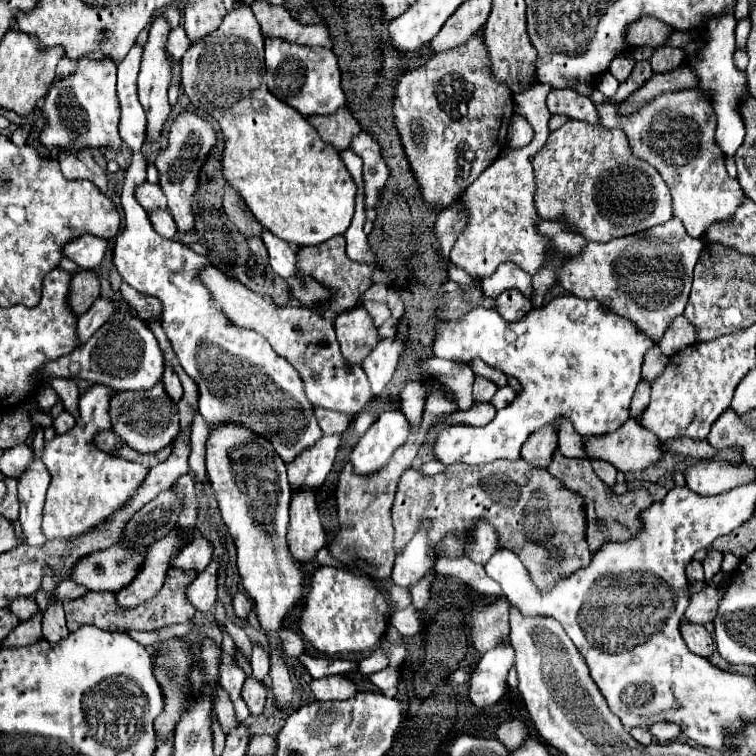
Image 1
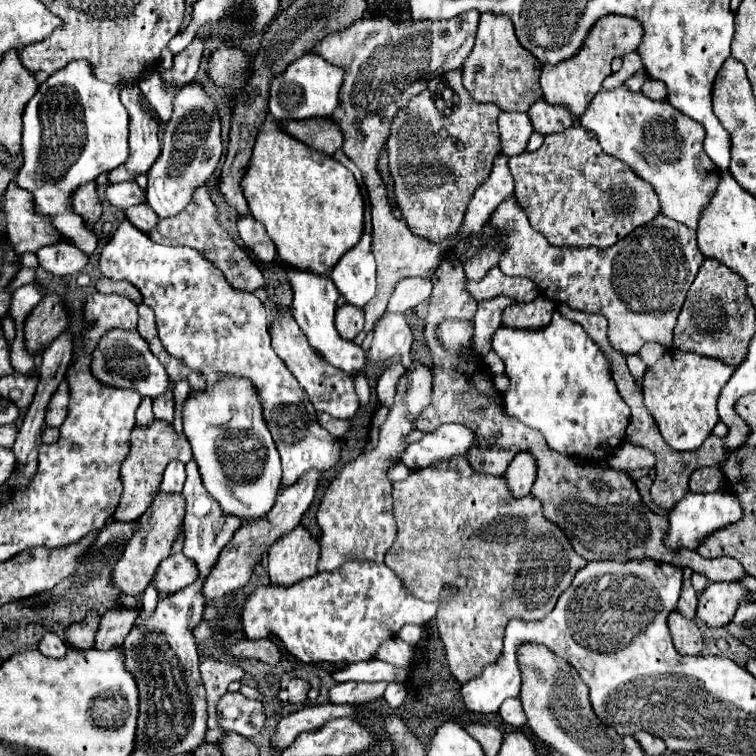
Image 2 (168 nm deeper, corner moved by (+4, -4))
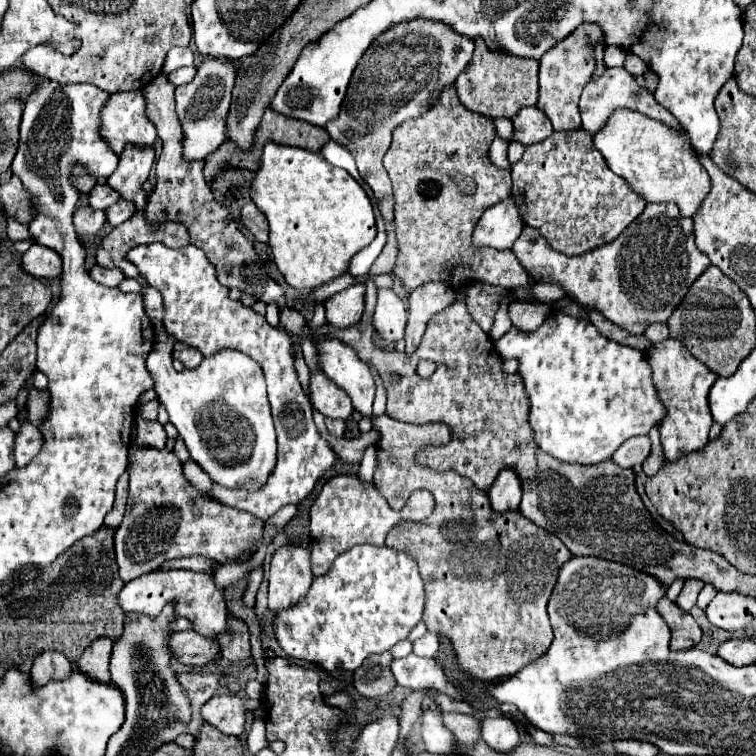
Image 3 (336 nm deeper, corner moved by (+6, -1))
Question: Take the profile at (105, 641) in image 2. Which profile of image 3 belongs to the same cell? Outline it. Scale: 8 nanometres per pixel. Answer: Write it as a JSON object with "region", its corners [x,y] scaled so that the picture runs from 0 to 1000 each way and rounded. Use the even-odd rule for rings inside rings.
{"region":[[[144,841],[128,844],[120,849],[120,854],[112,857],[110,868],[99,876],[112,892],[120,892],[120,897],[131,897],[134,902],[147,902],[147,889],[144,889],[144,873],[147,873],[147,857],[149,847]]]}

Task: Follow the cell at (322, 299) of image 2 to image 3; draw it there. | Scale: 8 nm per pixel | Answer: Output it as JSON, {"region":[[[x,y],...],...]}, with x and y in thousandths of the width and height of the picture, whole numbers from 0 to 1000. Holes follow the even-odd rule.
{"region":[[[422,444],[417,452],[417,466],[427,492],[464,524],[467,540],[475,548],[491,550],[496,505],[485,481],[472,474],[470,463],[440,444]]]}

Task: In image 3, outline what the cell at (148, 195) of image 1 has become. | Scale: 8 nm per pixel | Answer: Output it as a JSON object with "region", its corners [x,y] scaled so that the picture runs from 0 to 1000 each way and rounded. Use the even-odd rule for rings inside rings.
{"region":[[[126,243],[126,251],[118,254],[118,270],[128,278],[142,278],[142,272],[149,272],[157,262],[157,254],[144,243]]]}

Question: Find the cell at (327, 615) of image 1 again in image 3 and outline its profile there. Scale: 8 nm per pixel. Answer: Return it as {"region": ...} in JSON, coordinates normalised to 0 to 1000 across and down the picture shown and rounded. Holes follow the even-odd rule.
{"region":[[[470,722],[454,730],[440,751],[414,765],[409,783],[388,802],[364,812],[358,823],[358,836],[380,868],[417,876],[433,889],[446,886],[472,886],[480,873],[499,862],[512,862],[522,849],[536,847],[544,831],[557,820],[560,812],[560,767],[544,735],[522,730],[512,722]]]}

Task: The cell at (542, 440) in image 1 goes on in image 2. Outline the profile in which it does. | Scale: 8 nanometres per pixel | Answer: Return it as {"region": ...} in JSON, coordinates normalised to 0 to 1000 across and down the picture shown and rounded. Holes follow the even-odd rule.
{"region":[[[684,599],[684,604],[679,604],[671,623],[665,626],[671,644],[673,644],[673,652],[679,657],[700,655],[705,636],[708,636],[708,626],[710,626],[708,607],[700,599]]]}

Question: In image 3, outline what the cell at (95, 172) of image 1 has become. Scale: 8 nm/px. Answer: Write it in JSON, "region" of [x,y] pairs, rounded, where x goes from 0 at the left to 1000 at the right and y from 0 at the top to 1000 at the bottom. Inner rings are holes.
{"region":[[[107,272],[99,278],[97,286],[99,294],[99,304],[104,312],[115,312],[115,310],[128,310],[139,294],[139,280],[136,278],[126,278],[120,272]]]}

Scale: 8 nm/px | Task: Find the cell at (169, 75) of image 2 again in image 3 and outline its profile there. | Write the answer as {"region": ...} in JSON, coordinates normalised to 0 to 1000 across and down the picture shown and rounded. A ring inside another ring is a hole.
{"region":[[[250,87],[250,90],[237,90],[237,93],[226,95],[226,98],[221,98],[221,103],[224,103],[224,108],[226,108],[229,114],[242,114],[242,111],[250,111],[250,108],[255,106],[255,101],[258,101],[258,87]]]}

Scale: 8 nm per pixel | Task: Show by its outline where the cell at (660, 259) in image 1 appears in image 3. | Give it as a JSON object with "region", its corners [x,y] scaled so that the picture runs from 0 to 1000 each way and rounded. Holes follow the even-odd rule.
{"region":[[[890,267],[856,270],[851,283],[840,288],[808,323],[779,331],[769,339],[747,339],[721,320],[708,302],[694,302],[679,333],[689,352],[702,362],[705,373],[737,376],[758,399],[787,407],[813,431],[837,444],[848,444],[856,431],[882,426],[911,378],[940,349],[922,331],[917,312],[917,291],[903,288]]]}

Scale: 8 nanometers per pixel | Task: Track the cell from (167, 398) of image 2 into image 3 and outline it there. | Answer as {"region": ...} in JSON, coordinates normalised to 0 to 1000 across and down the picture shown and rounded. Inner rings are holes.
{"region":[[[197,529],[184,540],[184,548],[194,556],[205,556],[208,553],[208,542],[210,542],[210,532],[208,529]]]}

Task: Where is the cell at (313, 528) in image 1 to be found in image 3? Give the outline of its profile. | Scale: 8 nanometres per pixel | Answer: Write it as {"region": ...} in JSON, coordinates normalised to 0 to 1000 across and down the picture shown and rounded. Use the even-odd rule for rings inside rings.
{"region":[[[385,717],[364,728],[356,746],[356,807],[369,810],[385,802],[409,780],[414,767],[409,738],[409,725]]]}

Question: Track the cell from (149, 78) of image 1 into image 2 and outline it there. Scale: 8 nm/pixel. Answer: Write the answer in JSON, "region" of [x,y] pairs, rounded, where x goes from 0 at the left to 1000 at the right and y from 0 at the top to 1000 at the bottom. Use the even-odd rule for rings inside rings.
{"region":[[[168,112],[160,115],[160,134],[171,147],[171,197],[173,205],[165,218],[144,229],[144,242],[173,239],[184,231],[194,231],[200,218],[210,208],[210,165],[208,160],[187,144],[184,139],[184,115]]]}

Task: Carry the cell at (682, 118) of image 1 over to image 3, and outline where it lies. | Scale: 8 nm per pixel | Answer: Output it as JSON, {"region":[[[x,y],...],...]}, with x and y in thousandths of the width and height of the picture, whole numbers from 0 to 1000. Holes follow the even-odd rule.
{"region":[[[819,143],[806,156],[803,164],[784,180],[790,198],[798,204],[803,220],[824,233],[832,246],[845,254],[856,267],[893,267],[906,288],[914,288],[935,251],[940,246],[938,230],[922,212],[919,198],[914,198],[914,185],[906,172],[885,169],[848,148]]]}

